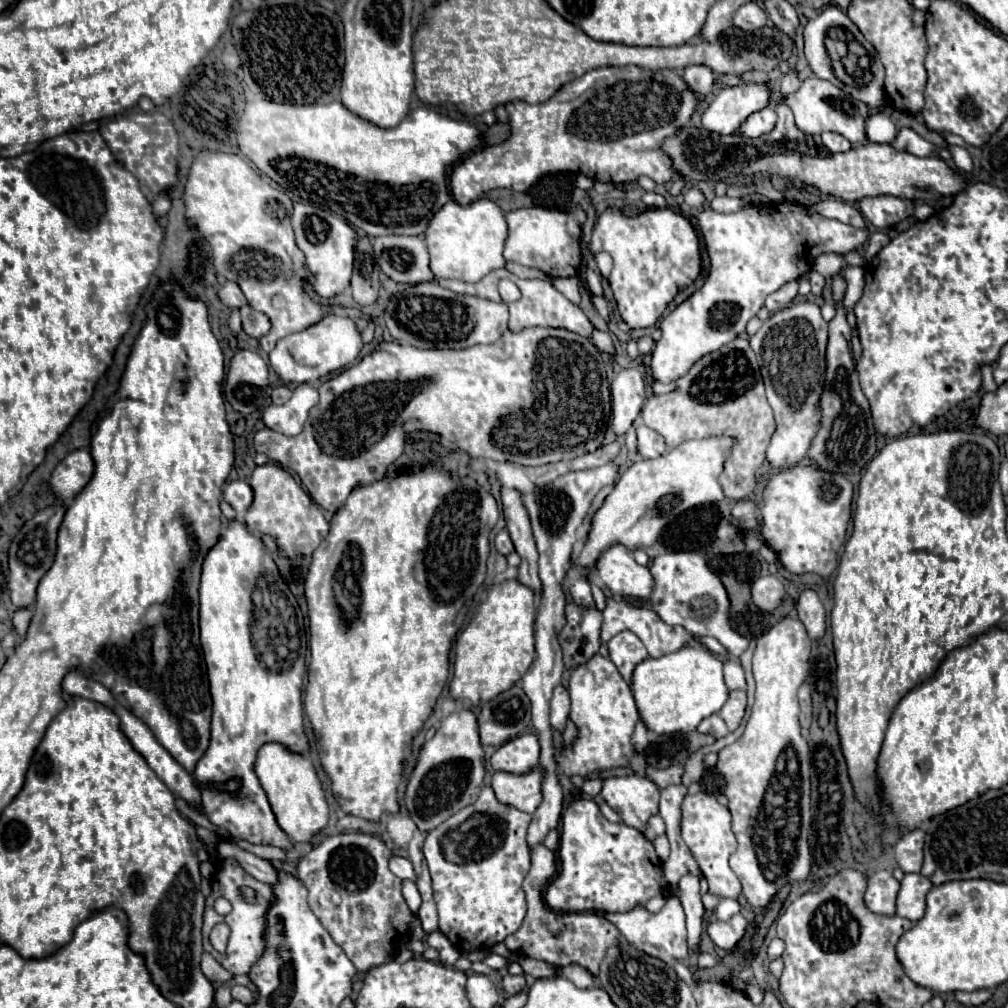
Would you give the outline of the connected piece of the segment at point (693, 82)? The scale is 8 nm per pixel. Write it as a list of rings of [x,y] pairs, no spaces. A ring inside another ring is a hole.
[[[703,64],[687,66],[683,78],[685,78],[685,82],[687,82],[701,98],[707,96],[707,92],[711,92],[713,82],[715,82],[715,74],[711,72],[711,68],[705,68]]]

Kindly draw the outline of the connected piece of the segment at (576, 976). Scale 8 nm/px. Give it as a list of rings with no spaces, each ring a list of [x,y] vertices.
[[[569,964],[565,968],[559,968],[559,976],[571,980],[577,988],[591,988],[595,984],[595,978],[591,976],[591,972],[587,972],[579,964]]]

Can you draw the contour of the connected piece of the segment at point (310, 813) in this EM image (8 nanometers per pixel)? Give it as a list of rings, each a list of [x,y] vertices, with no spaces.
[[[265,744],[259,748],[255,772],[263,790],[267,792],[273,814],[277,816],[279,826],[293,842],[309,842],[319,830],[329,822],[329,806],[325,792],[315,774],[315,768],[307,756],[293,754],[281,744]]]

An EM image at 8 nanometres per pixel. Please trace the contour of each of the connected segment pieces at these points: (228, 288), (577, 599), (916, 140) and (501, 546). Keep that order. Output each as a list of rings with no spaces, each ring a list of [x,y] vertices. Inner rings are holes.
[[[225,282],[225,284],[219,288],[217,296],[219,296],[219,300],[221,300],[225,306],[229,306],[229,308],[241,308],[241,306],[247,304],[241,288],[239,288],[235,282]]]
[[[585,578],[571,580],[571,596],[573,596],[573,602],[579,604],[581,608],[593,608],[595,606],[595,600],[591,596],[591,586]]]
[[[903,128],[897,138],[893,140],[891,144],[895,150],[899,152],[909,152],[909,154],[915,154],[915,156],[931,156],[935,146],[929,144],[927,140],[923,140],[919,134],[915,134],[911,128]]]
[[[503,528],[503,530],[497,534],[497,538],[495,538],[495,546],[497,546],[497,550],[499,550],[501,554],[509,554],[509,552],[515,550],[515,548],[513,548],[513,542],[511,542],[511,538],[509,538],[507,528]]]

